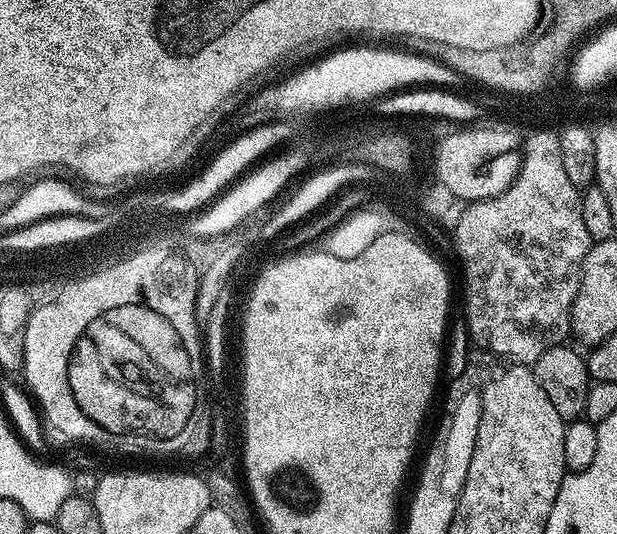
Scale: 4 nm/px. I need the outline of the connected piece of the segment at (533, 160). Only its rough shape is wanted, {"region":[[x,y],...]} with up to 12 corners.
{"region":[[558,144],[453,230],[470,340],[534,366],[593,236]]}

